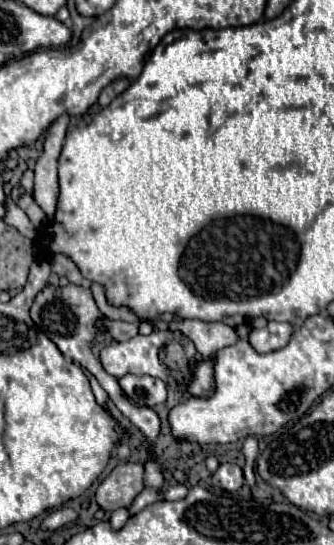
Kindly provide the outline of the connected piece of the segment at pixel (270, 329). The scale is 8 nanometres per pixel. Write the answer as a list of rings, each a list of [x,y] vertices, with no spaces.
[[[268,321],[264,329],[252,329],[248,333],[248,341],[258,353],[270,353],[270,351],[286,347],[292,337],[292,331],[294,327],[290,323]]]

